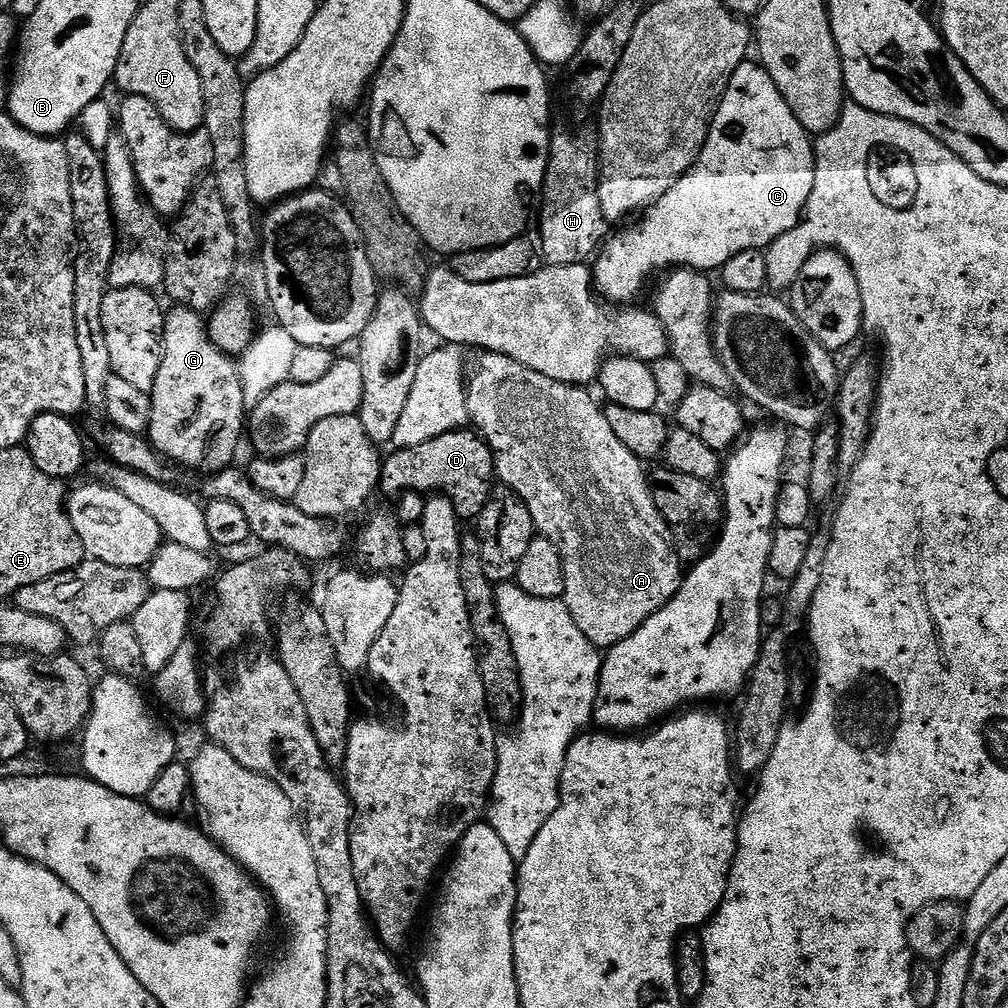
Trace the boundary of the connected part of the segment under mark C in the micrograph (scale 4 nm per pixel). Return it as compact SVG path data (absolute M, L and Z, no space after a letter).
M745 62L740 64L738 70L734 70L734 74L730 78L730 86L726 86L720 105L716 107L714 118L708 125L708 137L704 143L704 149L700 152L700 157L697 158L694 167L682 178L678 178L674 182L674 186L670 186L670 190L666 190L666 194L662 194L662 198L658 198L658 202L654 202L652 207L643 213L640 219L644 220L638 221L637 224L629 223L624 226L629 226L629 228L624 228L621 232L614 233L613 236L611 233L605 239L590 268L595 291L605 301L611 302L613 305L628 306L636 302L640 291L644 288L644 280L650 279L655 272L664 274L677 268L695 268L698 272L708 274L711 273L711 268L713 270L723 268L726 262L730 262L730 258L734 258L734 254L742 254L746 250L758 252L775 245L776 241L784 239L787 232L792 232L794 226L798 226L798 222L804 214L806 202L814 190L815 169L816 150L813 137L802 126L802 122L798 122L798 118L794 118L794 110L790 110L786 98L782 98L782 94L778 90L778 86L774 86L774 78L770 78L770 74L759 63Z

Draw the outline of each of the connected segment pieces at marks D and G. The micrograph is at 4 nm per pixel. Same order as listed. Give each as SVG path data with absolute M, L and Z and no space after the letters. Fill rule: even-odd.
M468 431L447 432L418 446L396 448L393 456L381 463L379 491L392 498L399 498L404 492L439 494L451 502L461 521L475 521L497 483L496 459L492 457L488 441L475 431Z
M172 306L172 309L167 309L164 318L164 357L162 366L158 366L158 378L154 378L150 395L152 409L146 436L164 460L181 469L197 468L203 474L221 472L235 461L232 459L240 448L240 439L246 436L244 383L237 361L214 346L205 317L193 308Z

